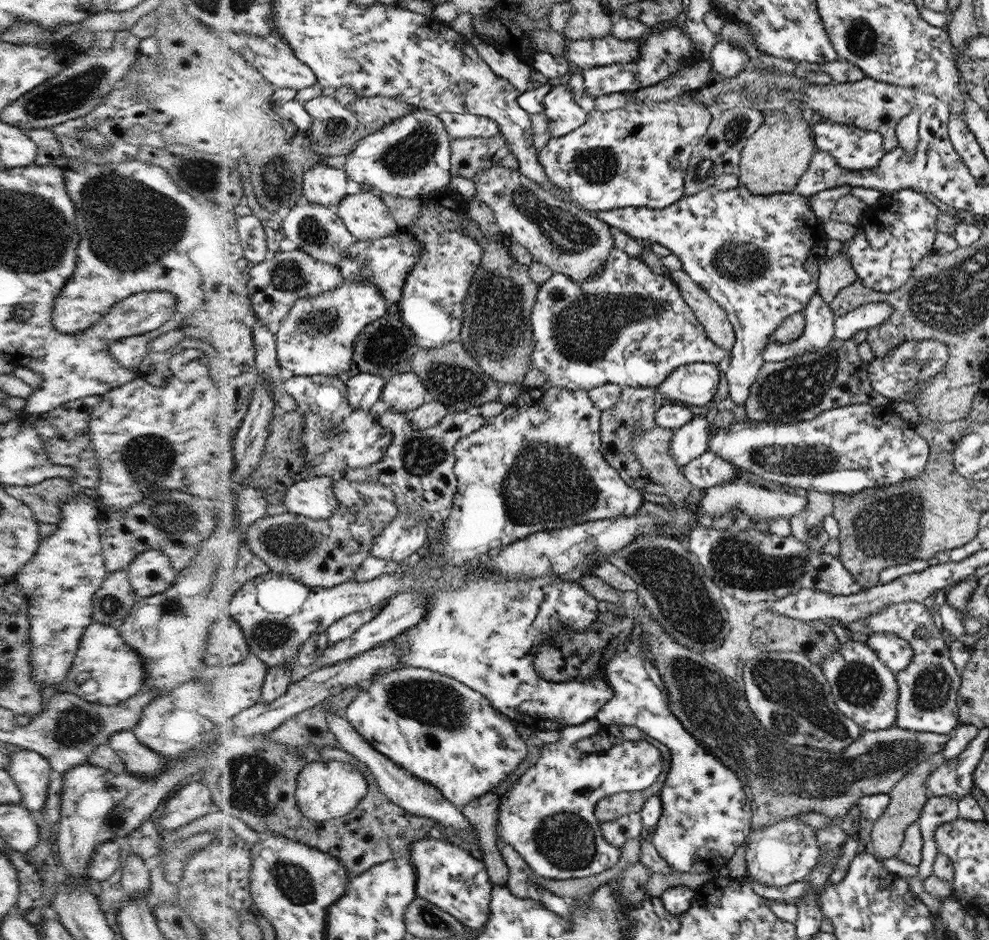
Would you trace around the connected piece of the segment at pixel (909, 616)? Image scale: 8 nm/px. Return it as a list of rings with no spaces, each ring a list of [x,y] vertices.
[[[909,600],[900,604],[887,604],[861,621],[870,627],[870,632],[903,637],[915,651],[912,664],[896,673],[900,695],[898,719],[894,726],[910,731],[952,734],[960,726],[958,696],[962,676],[948,658],[948,646],[942,638],[942,632],[938,634],[930,612],[918,601]]]

